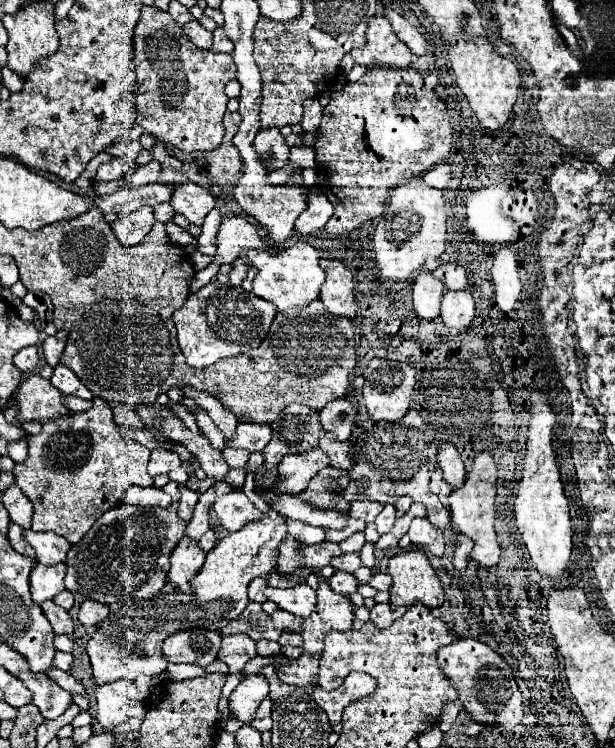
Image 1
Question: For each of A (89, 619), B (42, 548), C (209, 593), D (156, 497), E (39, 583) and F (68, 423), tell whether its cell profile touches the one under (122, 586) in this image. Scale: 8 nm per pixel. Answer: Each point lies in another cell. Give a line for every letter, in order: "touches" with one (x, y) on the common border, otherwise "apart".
A: touches (93, 600)
B: touches (67, 554)
C: touches (156, 593)
D: touches (147, 506)
E: touches (65, 576)
F: touches (93, 523)

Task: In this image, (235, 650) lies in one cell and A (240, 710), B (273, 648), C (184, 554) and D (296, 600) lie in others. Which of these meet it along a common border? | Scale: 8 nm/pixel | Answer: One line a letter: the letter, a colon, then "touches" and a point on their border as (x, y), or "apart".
A: touches (229, 696)
B: touches (256, 648)
C: apart
D: apart

